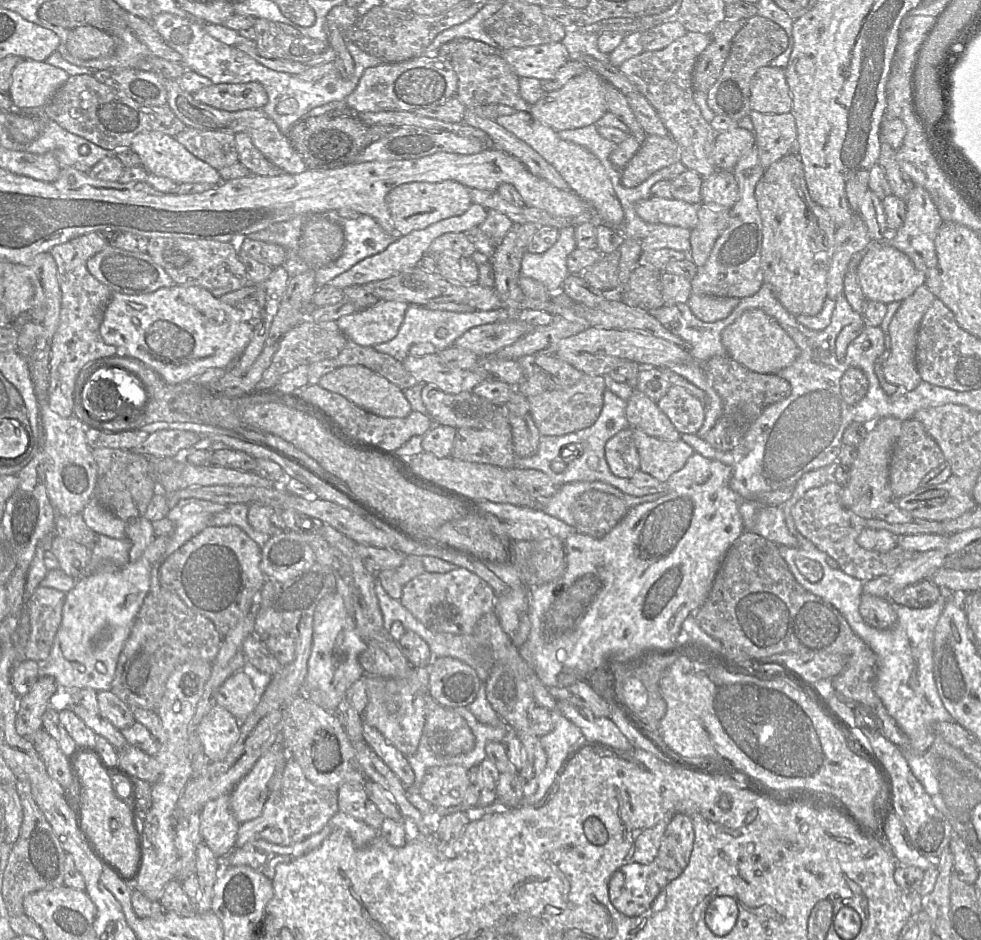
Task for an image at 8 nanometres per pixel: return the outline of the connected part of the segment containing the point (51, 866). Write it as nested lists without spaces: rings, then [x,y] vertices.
[[[16,778],[15,787],[19,794],[23,819],[19,836],[8,858],[1,888],[2,898],[10,917],[24,914],[23,900],[28,894],[63,885],[66,855],[51,825],[33,800],[28,786],[23,786],[22,782]]]

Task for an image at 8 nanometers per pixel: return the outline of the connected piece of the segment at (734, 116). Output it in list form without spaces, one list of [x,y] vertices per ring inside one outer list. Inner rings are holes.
[[[755,15],[735,35],[730,53],[720,76],[707,92],[707,104],[715,115],[724,115],[735,122],[749,116],[750,83],[757,70],[767,66],[770,61],[781,55],[788,47],[788,37],[784,29],[775,22]]]

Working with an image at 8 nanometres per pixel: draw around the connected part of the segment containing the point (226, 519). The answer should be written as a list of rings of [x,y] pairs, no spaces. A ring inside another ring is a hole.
[[[234,503],[227,505],[226,509],[215,514],[209,521],[209,526],[238,526],[241,528],[260,548],[269,540],[270,535],[256,531],[248,523],[248,504]]]

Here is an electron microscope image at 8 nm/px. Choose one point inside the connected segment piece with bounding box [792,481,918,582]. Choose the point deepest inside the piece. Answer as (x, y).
(820, 516)

